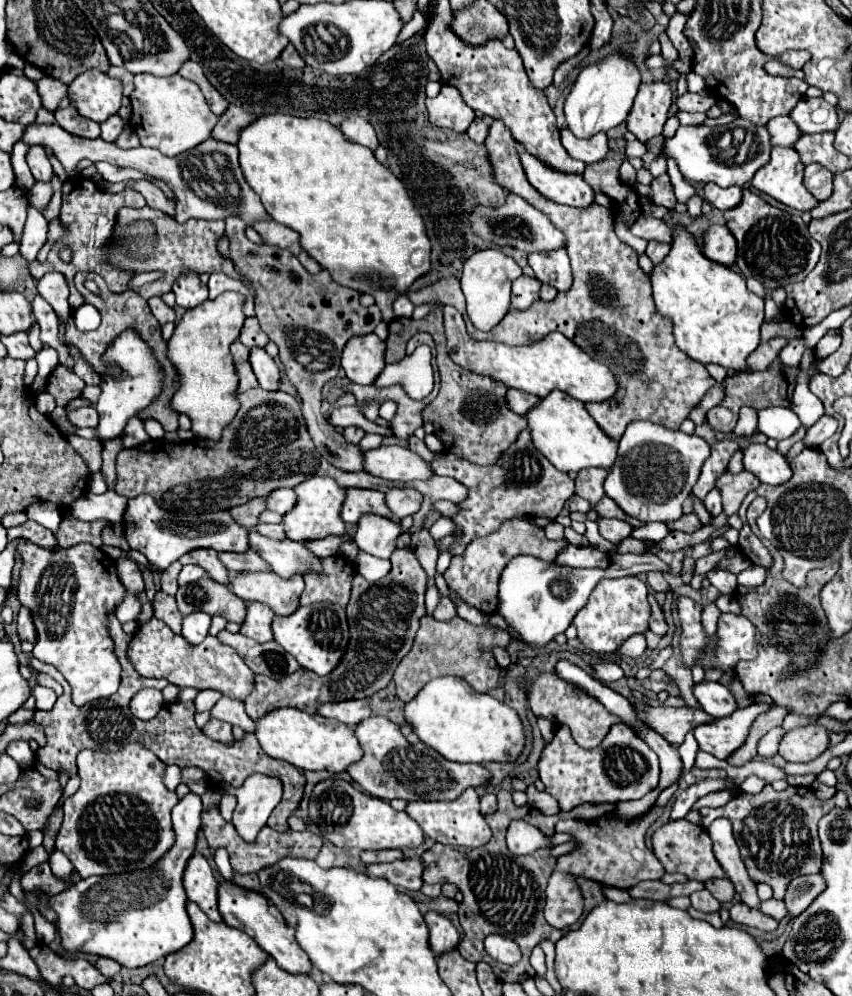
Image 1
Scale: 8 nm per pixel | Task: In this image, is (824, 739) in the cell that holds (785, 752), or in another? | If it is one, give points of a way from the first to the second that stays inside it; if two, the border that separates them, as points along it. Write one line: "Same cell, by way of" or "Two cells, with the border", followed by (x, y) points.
Same cell, by way of (803, 747)

